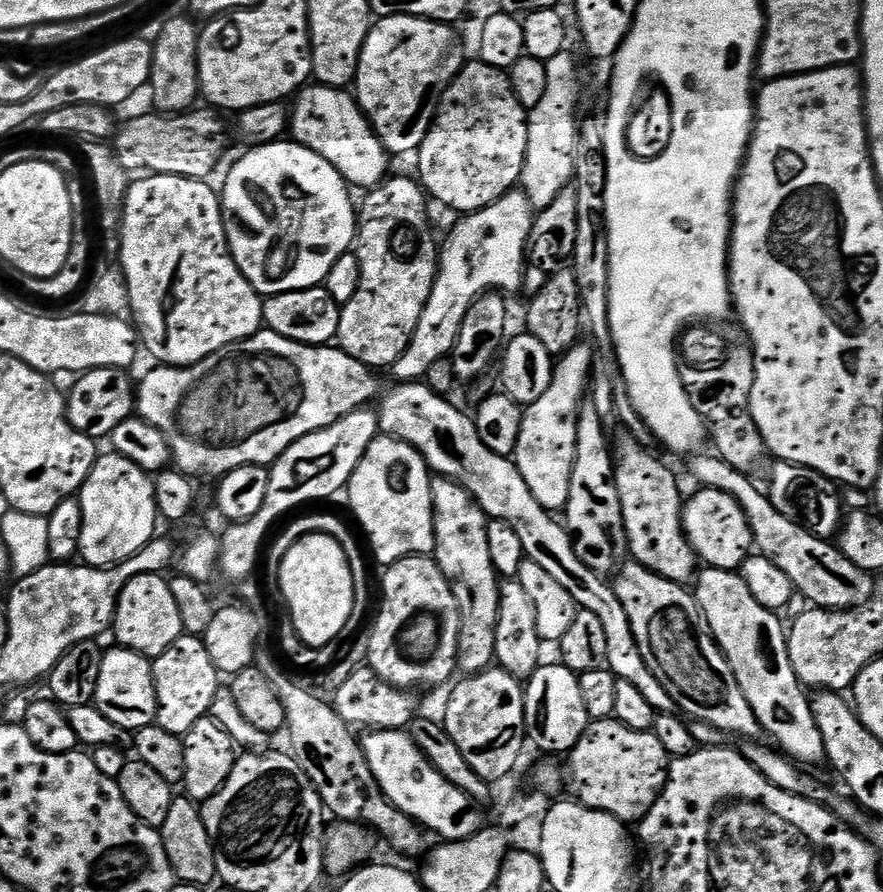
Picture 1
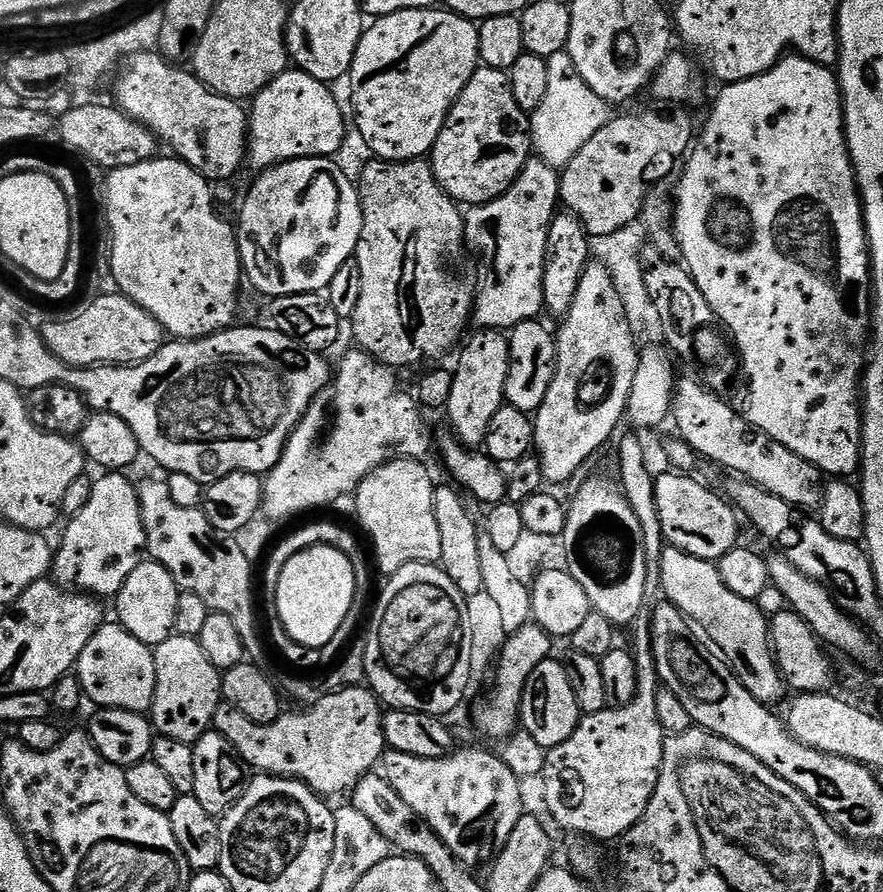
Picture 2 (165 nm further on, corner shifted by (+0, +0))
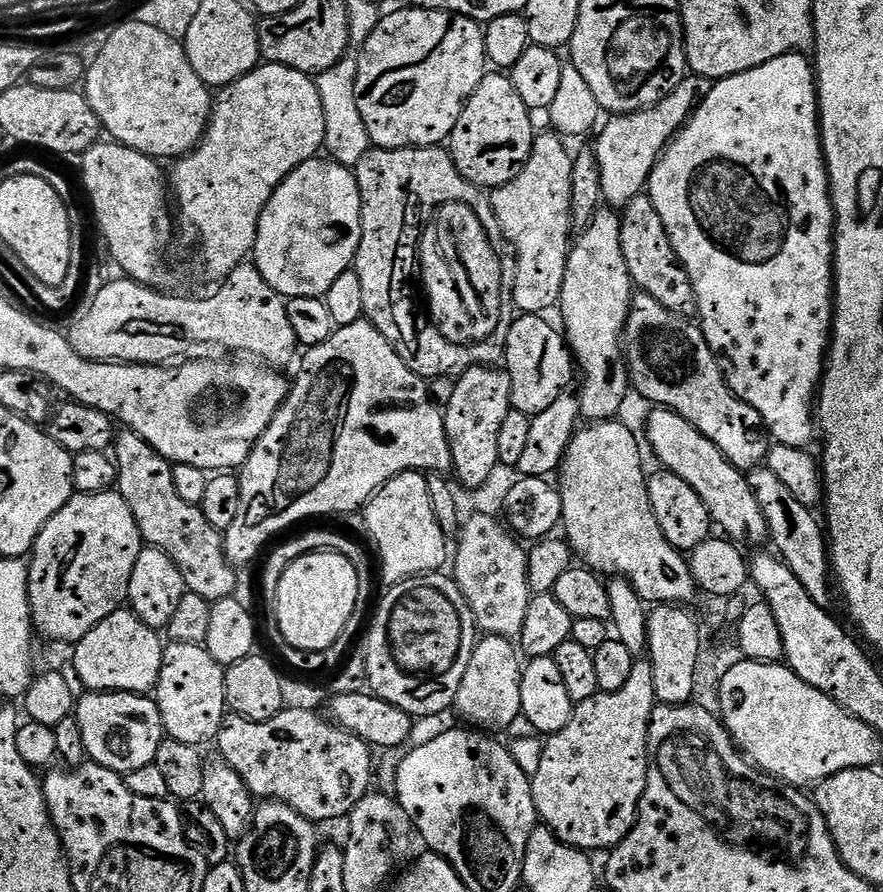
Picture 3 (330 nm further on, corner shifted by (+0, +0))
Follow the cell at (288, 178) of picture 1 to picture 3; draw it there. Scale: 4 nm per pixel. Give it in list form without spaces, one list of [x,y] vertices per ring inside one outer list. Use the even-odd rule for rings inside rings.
[[[331,158],[320,159],[298,166],[273,190],[258,222],[254,263],[264,281],[285,298],[323,298],[338,274],[353,267],[362,238],[355,171]]]

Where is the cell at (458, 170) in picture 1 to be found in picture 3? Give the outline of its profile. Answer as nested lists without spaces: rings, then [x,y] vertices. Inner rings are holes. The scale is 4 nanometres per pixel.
[[[500,70],[485,74],[466,102],[450,137],[454,166],[458,166],[462,178],[481,190],[495,190],[518,178],[532,153],[532,116],[526,102],[518,98],[511,75]]]

